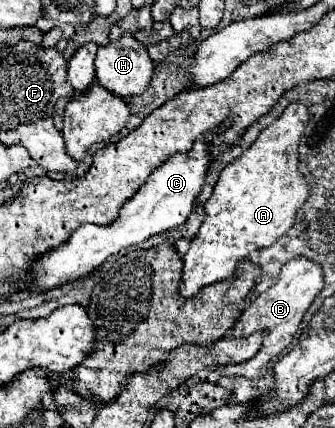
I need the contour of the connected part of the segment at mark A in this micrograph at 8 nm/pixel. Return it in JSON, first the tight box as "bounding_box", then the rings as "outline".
{"bounding_box":[178,104,308,298],"outline":[[[290,104],[240,158],[222,170],[210,200],[204,204],[206,218],[182,258],[184,272],[178,294],[192,298],[204,286],[230,278],[240,260],[254,250],[272,246],[292,228],[298,208],[308,198],[308,184],[298,172],[298,142],[306,122],[308,108]]]}

